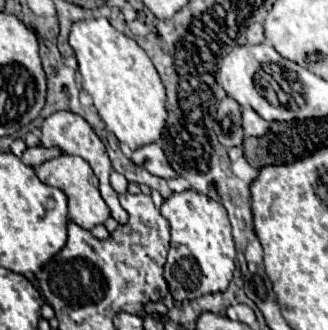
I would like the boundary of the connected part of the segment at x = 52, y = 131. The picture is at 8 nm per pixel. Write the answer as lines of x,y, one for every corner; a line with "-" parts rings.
55,112
55,114
51,114
49,118
45,118
45,122
43,122
43,126
41,126
41,144
43,144
45,148
57,146
57,148
63,150
63,154
77,154
77,156
81,156
83,160
87,160
89,166
93,168
95,176
99,178
99,190
101,190
101,196
103,196
103,200
107,202
107,206
109,206
109,210
111,210
111,216
113,216
119,224
127,224
129,216
127,216
127,212
121,208
119,198
117,198
115,190
113,190
111,184
109,184
109,174
113,172
113,166
111,166
111,160
109,160
109,156
107,156
107,150
105,150
103,142
97,138
97,134
91,130
91,126
89,126
81,116
77,116
77,114
73,114
73,112

